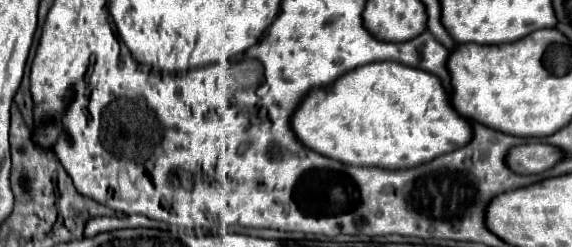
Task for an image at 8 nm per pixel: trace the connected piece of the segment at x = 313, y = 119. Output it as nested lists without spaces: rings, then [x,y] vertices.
[[[393,61],[357,67],[335,83],[309,91],[291,127],[309,149],[325,157],[381,169],[411,169],[461,149],[473,139],[471,123],[451,107],[437,75]]]

